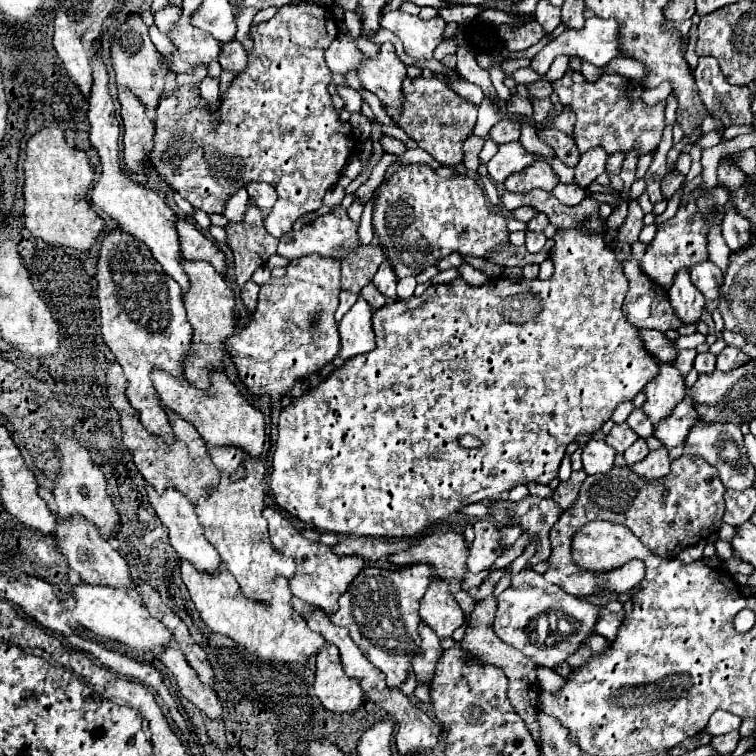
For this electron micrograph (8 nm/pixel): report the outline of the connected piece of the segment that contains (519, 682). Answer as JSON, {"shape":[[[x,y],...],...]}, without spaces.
{"shape":[[[490,595],[482,601],[478,601],[476,609],[472,611],[470,615],[470,627],[466,631],[466,637],[462,639],[460,647],[464,651],[468,651],[470,655],[478,657],[480,661],[486,661],[486,663],[492,663],[496,667],[502,667],[506,677],[510,679],[510,687],[508,687],[508,697],[516,709],[516,713],[526,721],[536,745],[538,745],[538,723],[534,721],[534,713],[538,711],[538,695],[540,695],[540,685],[538,685],[538,677],[536,677],[536,665],[524,657],[522,653],[518,653],[518,649],[512,649],[510,645],[506,645],[502,639],[496,637],[494,629],[492,629],[492,621],[494,621],[494,613],[498,609],[498,601],[496,601],[496,595]]]}

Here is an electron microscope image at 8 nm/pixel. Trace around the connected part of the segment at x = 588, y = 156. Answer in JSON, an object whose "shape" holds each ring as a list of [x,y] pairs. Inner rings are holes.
{"shape":[[[598,147],[586,151],[574,169],[574,183],[580,187],[588,187],[598,175],[606,171],[606,159],[608,159],[608,153]]]}

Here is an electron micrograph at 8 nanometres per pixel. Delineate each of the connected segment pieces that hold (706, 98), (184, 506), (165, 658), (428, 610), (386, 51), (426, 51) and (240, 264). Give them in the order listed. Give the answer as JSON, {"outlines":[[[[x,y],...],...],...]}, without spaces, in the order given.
{"outlines":[[[[698,57],[698,65],[692,75],[708,113],[722,119],[724,127],[752,125],[754,115],[750,111],[750,89],[746,85],[730,85],[722,77],[718,61],[714,61],[714,57]]],[[[150,485],[146,489],[148,489],[148,501],[152,503],[156,515],[160,517],[160,521],[170,531],[170,535],[168,535],[170,537],[170,545],[174,547],[174,551],[178,553],[178,557],[194,563],[200,573],[210,573],[210,575],[218,573],[222,559],[218,557],[218,551],[210,545],[210,541],[206,541],[206,537],[202,533],[202,525],[198,525],[198,519],[196,519],[192,503],[180,491],[176,491],[176,489],[168,489],[162,495],[158,495],[154,491],[154,487],[150,487]]],[[[166,649],[164,653],[160,653],[160,661],[174,673],[176,683],[180,687],[180,693],[194,703],[206,717],[218,721],[222,717],[224,705],[220,701],[220,697],[206,685],[202,685],[198,681],[198,675],[194,673],[194,669],[190,669],[186,657],[182,657],[180,649]]],[[[438,579],[432,581],[430,589],[422,597],[420,617],[428,627],[436,631],[440,639],[450,637],[466,621],[466,615],[450,593],[446,581]]],[[[382,43],[380,53],[370,57],[360,67],[360,83],[366,91],[376,93],[384,107],[402,109],[404,93],[402,81],[406,79],[406,65],[396,55],[392,43]]],[[[396,9],[384,13],[380,25],[402,39],[406,55],[414,59],[432,59],[434,49],[444,41],[444,29],[448,23],[440,15],[424,21],[418,15],[408,15]]],[[[252,201],[248,203],[244,219],[238,223],[230,221],[224,231],[234,253],[234,279],[242,287],[252,273],[276,253],[278,239],[266,231],[262,209],[256,209]]]]}

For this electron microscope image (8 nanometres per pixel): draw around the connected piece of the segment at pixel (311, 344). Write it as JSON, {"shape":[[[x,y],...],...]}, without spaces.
{"shape":[[[306,255],[300,259],[290,261],[286,267],[284,277],[272,277],[268,283],[262,285],[258,293],[258,307],[252,313],[252,321],[248,323],[246,329],[240,333],[232,335],[226,341],[226,351],[236,363],[240,379],[246,383],[250,395],[270,395],[272,399],[278,399],[286,395],[292,385],[314,371],[320,371],[328,361],[336,357],[340,351],[340,335],[338,335],[338,325],[334,319],[334,313],[338,309],[338,295],[340,295],[340,261],[338,259],[328,259],[320,255]]]}

